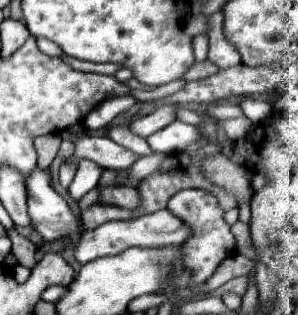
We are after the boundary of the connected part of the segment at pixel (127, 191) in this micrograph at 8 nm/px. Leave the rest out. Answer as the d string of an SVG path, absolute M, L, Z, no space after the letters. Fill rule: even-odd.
M111 186L111 188L105 188L101 192L101 202L107 202L107 204L117 204L121 208L135 208L135 204L139 204L139 196L135 192L135 188L131 186Z

